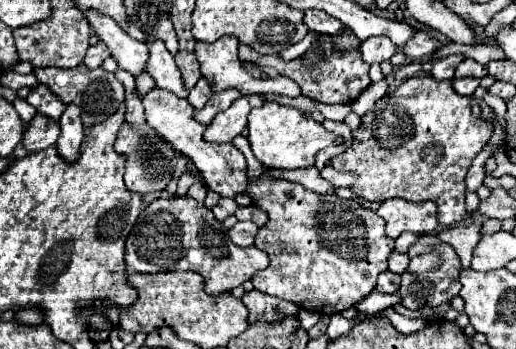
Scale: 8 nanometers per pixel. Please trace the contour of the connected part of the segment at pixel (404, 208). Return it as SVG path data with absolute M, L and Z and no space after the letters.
M389 199L377 209L377 215L385 221L385 231L391 239L405 231L429 235L437 227L437 205L433 201L409 203L405 199Z

